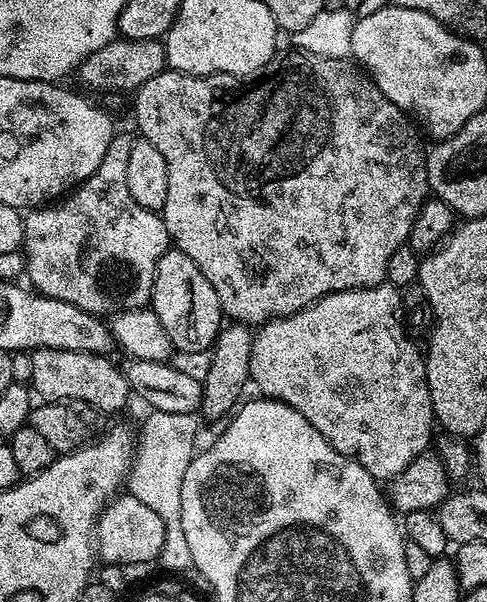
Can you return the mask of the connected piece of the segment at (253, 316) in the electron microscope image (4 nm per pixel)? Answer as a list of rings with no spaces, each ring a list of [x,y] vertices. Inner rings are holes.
[[[289,51],[273,56],[266,67],[251,76],[231,76],[225,72],[216,72],[213,76],[187,76],[184,72],[165,70],[134,92],[135,131],[143,139],[154,142],[162,158],[166,158],[168,189],[162,215],[168,239],[182,254],[191,258],[202,274],[206,274],[206,282],[210,282],[210,286],[214,286],[214,294],[218,294],[223,315],[249,326],[259,326],[267,320],[294,314],[331,292],[373,288],[385,283],[390,258],[399,247],[407,245],[414,218],[430,196],[426,148],[420,145],[421,133],[417,125],[403,110],[394,106],[382,90],[378,90],[367,72],[348,58]]]

